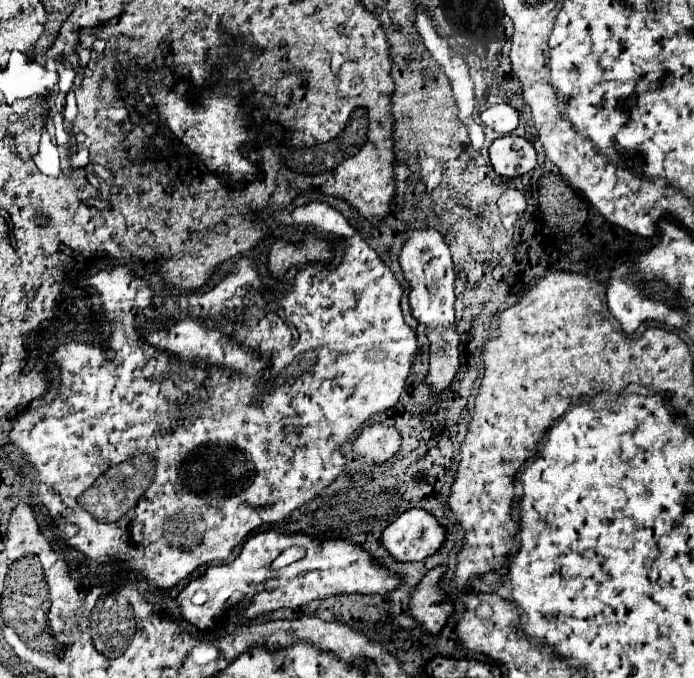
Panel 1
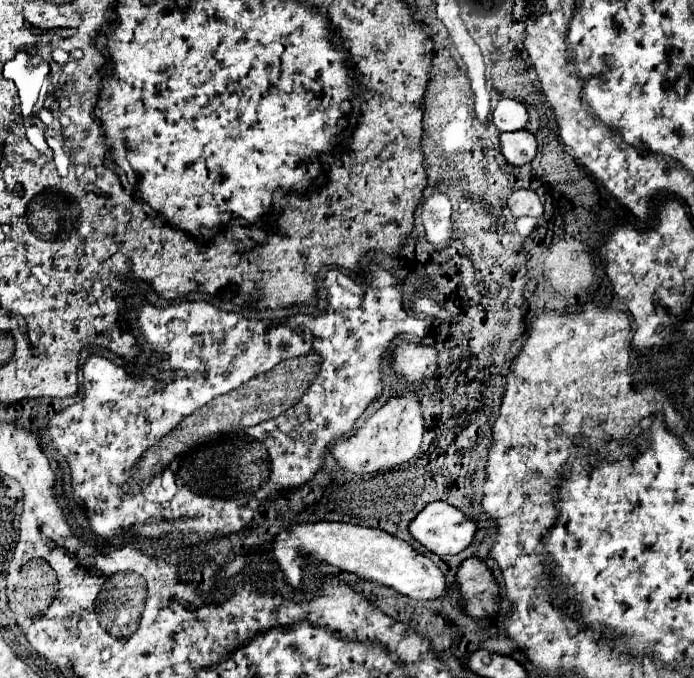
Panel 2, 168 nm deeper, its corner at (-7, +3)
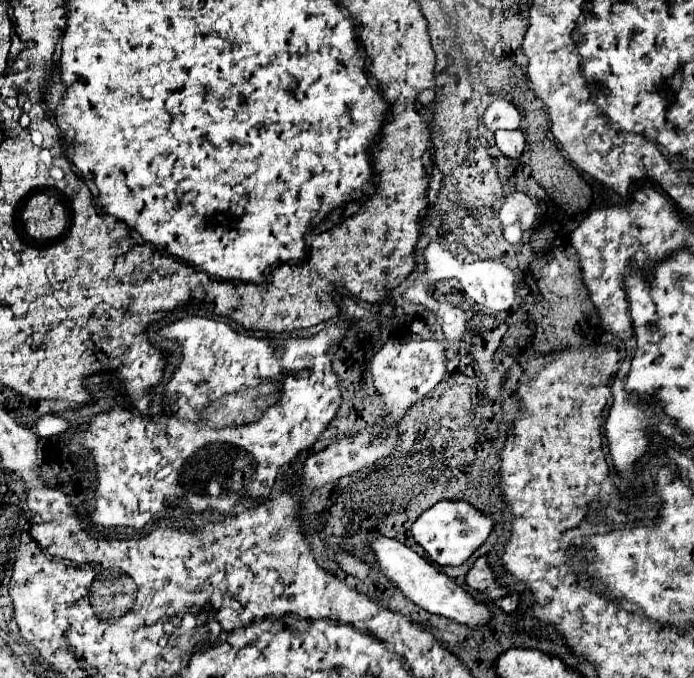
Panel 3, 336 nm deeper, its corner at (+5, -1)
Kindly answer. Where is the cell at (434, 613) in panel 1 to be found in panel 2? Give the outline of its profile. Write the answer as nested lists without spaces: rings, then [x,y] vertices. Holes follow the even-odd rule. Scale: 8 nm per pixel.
[[[466,559],[456,573],[460,583],[460,593],[464,597],[464,611],[472,617],[490,617],[500,611],[498,593],[500,587],[490,571],[490,567],[478,559]]]

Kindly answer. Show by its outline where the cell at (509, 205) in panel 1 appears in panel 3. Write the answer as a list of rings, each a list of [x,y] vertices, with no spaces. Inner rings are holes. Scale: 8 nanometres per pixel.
[[[510,193],[502,205],[500,213],[500,221],[502,225],[512,225],[512,223],[520,223],[520,227],[526,231],[534,225],[536,219],[536,205],[532,203],[532,199],[526,193]]]

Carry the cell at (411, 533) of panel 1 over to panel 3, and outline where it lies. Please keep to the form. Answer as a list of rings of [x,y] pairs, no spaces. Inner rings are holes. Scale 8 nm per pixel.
[[[440,501],[412,525],[412,537],[438,565],[462,565],[490,535],[494,521],[464,501]]]

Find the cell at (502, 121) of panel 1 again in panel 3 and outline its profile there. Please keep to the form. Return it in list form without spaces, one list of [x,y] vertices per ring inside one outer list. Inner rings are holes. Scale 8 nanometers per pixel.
[[[496,99],[494,103],[490,103],[490,107],[484,113],[484,125],[490,131],[518,129],[520,127],[520,113],[512,103],[508,103],[504,99]]]

